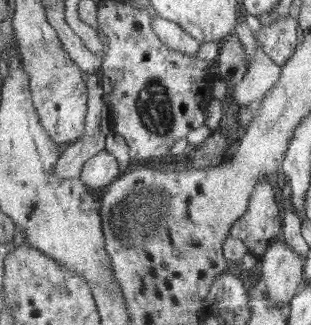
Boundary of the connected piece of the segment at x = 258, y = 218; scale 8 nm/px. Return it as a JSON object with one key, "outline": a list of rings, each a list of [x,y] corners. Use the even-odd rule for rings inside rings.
{"outline":[[[263,181],[250,198],[249,210],[242,216],[231,229],[231,235],[246,242],[251,253],[261,258],[266,254],[270,244],[281,237],[283,220],[280,218],[280,206],[276,204],[276,192],[268,181]]]}

